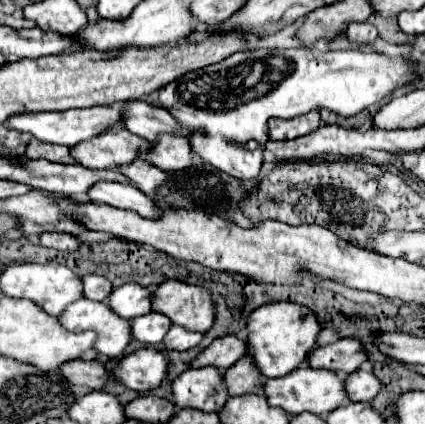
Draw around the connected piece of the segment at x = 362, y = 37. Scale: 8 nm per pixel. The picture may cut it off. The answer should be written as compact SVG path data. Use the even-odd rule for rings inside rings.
M350 23L348 29L346 29L346 37L348 37L350 43L370 45L378 37L378 31L370 23Z

